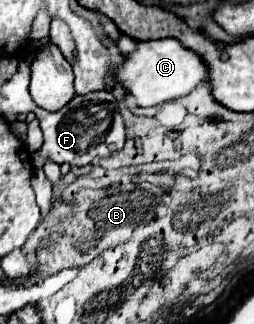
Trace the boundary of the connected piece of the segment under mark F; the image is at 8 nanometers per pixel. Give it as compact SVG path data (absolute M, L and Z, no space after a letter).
M92 91L88 95L76 95L60 111L50 113L44 109L36 109L34 113L44 133L42 147L32 153L36 169L42 169L46 161L54 161L58 165L70 163L72 167L86 167L94 159L110 157L126 143L126 125L120 115L118 101L110 91Z

